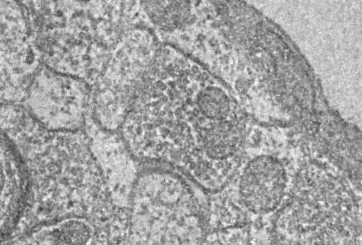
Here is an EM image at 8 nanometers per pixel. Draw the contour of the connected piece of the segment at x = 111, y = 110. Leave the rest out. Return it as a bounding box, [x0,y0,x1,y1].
[94,28,161,132]

